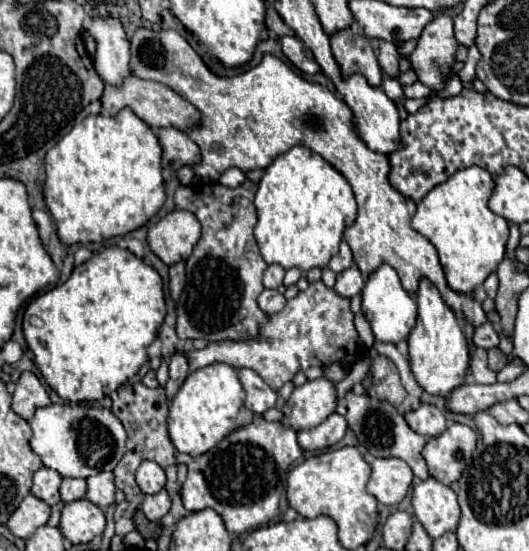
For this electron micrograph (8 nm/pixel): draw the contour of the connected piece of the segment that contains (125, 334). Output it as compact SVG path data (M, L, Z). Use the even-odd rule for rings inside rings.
M108 247L104 249L102 253L94 253L94 257L90 257L86 263L74 267L72 275L68 277L66 283L38 295L28 307L26 307L26 313L24 313L24 321L22 321L22 329L24 329L24 337L26 337L26 343L28 343L28 349L34 353L34 363L40 367L46 383L66 401L72 401L72 403L80 403L80 401L100 401L102 397L110 395L112 391L116 391L122 383L126 383L130 377L134 377L140 367L148 361L148 345L156 339L158 335L158 329L162 325L166 317L166 303L164 303L164 285L162 285L162 277L158 275L158 271L150 265L146 265L142 259L138 259L136 255L132 255L128 249L122 249L122 247Z

